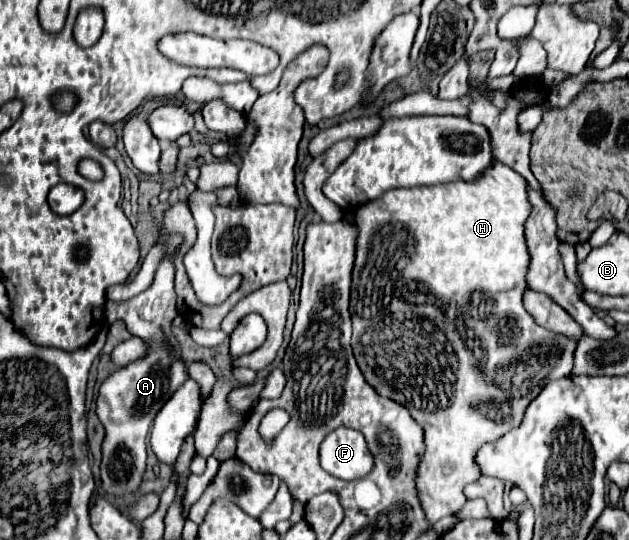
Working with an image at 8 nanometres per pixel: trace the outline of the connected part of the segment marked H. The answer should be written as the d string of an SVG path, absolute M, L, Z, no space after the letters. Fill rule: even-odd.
M494 162L494 166L490 170L486 170L482 174L482 178L478 178L474 182L450 182L450 184L438 184L438 186L420 186L420 188L410 188L408 192L400 192L400 194L388 192L386 198L366 202L350 216L350 222L354 222L360 230L358 246L356 246L354 274L352 274L352 296L350 296L350 314L352 314L352 328L354 328L354 334L352 334L354 356L356 356L356 362L364 374L366 382L380 396L392 398L398 404L406 406L410 410L412 418L424 428L426 454L424 454L424 460L418 468L416 486L418 486L418 496L424 506L426 518L432 524L438 522L440 518L452 516L462 509L467 501L463 494L464 486L468 482L476 482L482 476L482 472L476 464L476 454L478 454L480 446L484 446L488 442L496 442L498 438L502 438L502 434L506 434L506 432L514 430L514 426L522 424L526 406L542 392L546 382L550 382L552 378L558 380L558 378L570 376L570 374L604 376L606 346L602 340L594 340L590 336L584 336L576 346L576 342L570 342L560 336L562 358L558 358L558 336L548 332L546 328L538 326L522 304L524 292L528 288L526 272L528 272L528 264L530 264L530 254L528 254L528 246L524 240L524 222L530 216L530 210L532 210L532 206L528 202L528 182L518 172L508 168L506 164Z

